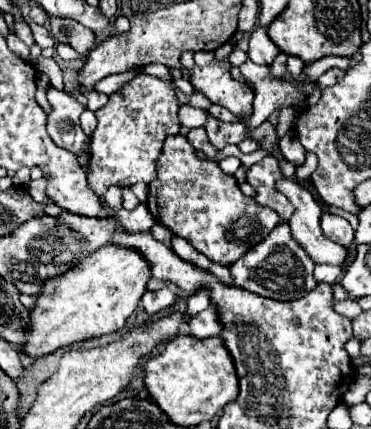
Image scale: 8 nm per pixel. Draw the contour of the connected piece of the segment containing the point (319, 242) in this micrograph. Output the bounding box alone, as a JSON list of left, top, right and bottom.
[277,179,347,267]

